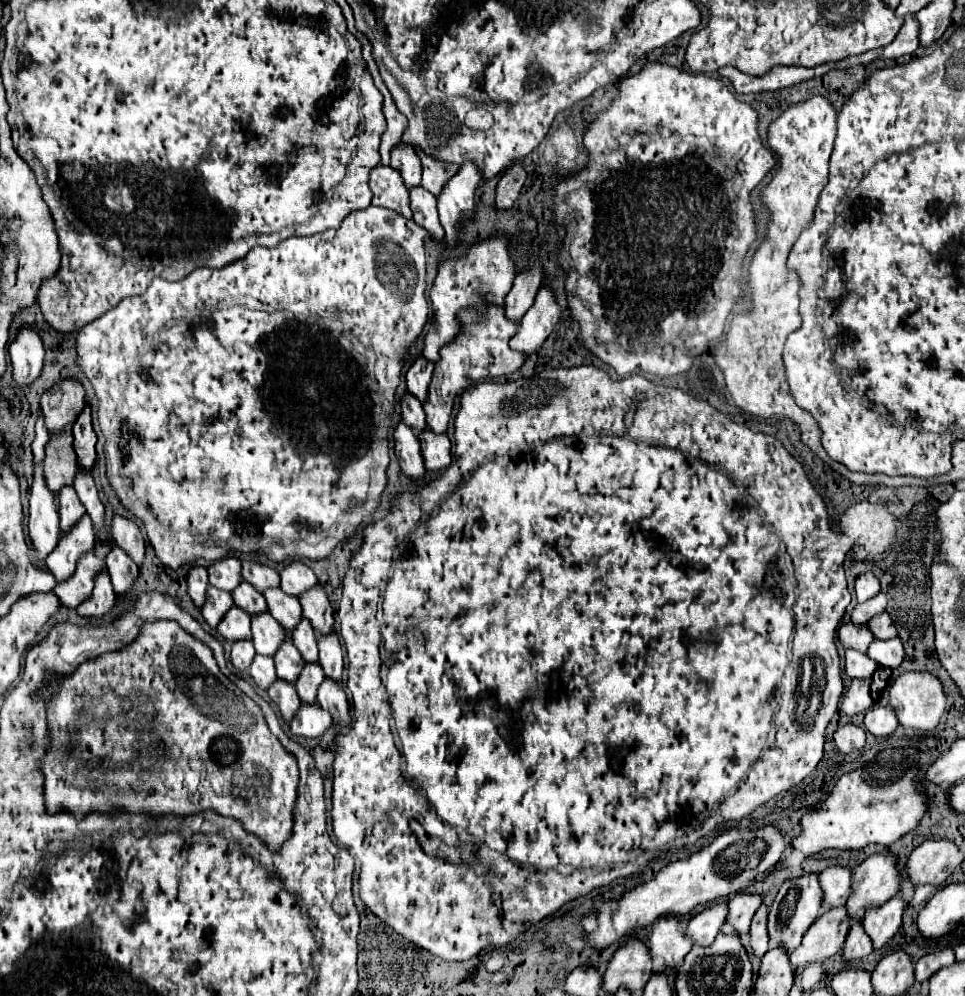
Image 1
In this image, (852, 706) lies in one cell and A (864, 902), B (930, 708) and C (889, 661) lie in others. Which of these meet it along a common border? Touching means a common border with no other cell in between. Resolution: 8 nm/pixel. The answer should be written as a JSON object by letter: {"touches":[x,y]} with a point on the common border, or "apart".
{"A":"apart","B":"apart","C":"apart"}

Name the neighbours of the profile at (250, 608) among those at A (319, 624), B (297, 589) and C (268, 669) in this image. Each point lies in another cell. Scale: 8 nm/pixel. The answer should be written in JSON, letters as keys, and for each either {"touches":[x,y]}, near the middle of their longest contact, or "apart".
{"A":"apart","B":"apart","C":"apart"}

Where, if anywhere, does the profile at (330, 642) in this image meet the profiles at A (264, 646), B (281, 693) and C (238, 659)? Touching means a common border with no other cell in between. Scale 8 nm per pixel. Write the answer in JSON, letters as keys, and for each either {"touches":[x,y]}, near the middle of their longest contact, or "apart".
{"A":"apart","B":"apart","C":"apart"}

